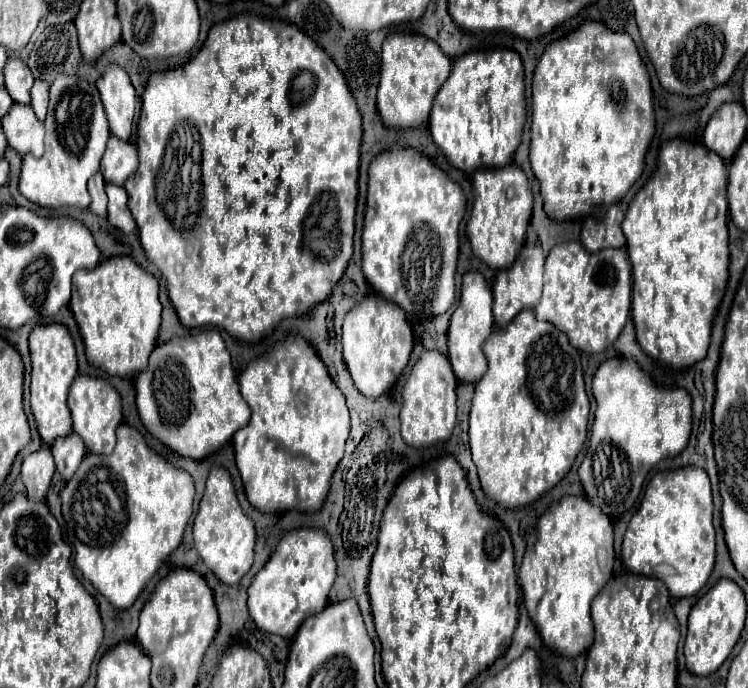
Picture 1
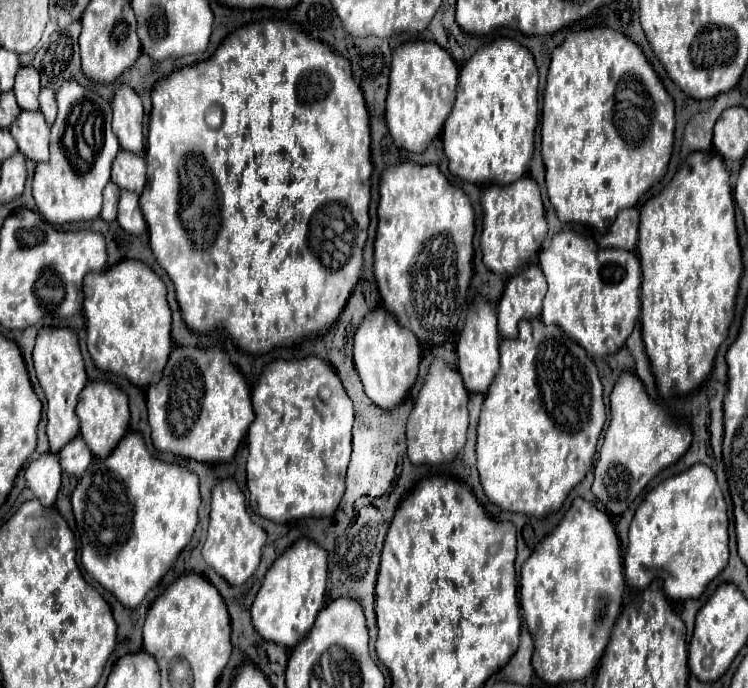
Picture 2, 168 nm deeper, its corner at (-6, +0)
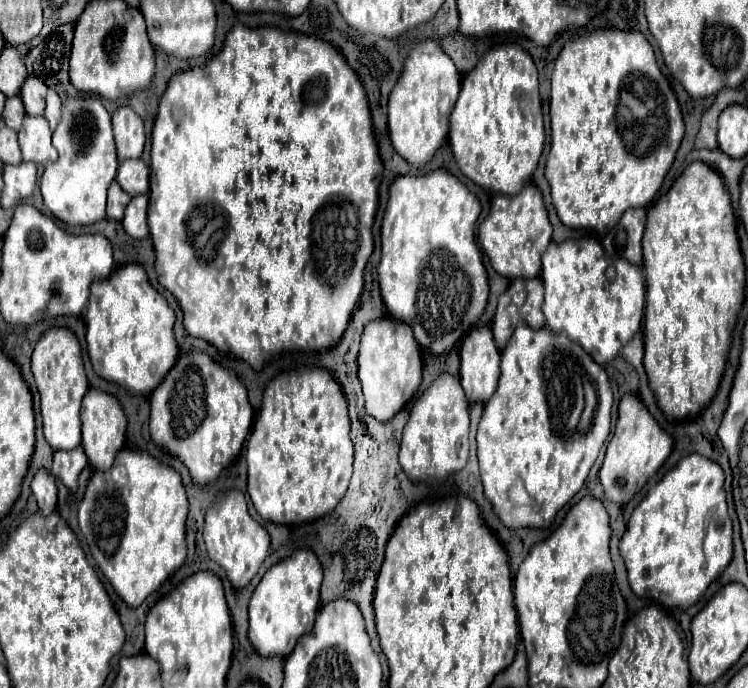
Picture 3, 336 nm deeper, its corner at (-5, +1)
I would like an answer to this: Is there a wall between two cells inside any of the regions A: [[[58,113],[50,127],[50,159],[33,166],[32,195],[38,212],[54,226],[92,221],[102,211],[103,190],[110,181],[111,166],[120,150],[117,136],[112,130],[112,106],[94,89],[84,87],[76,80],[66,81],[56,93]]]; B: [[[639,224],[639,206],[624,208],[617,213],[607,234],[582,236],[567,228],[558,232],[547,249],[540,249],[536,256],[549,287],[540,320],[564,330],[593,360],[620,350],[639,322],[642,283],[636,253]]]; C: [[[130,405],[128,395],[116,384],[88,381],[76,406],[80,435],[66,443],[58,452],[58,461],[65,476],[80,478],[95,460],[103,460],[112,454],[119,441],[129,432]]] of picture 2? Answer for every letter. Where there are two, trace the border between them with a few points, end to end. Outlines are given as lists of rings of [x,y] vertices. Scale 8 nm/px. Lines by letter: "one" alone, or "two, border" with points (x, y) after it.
A: one
B: two, border (595, 236), (595, 241), (600, 246), (619, 247), (635, 253)
C: two, border (81, 435), (88, 447), (95, 459)

